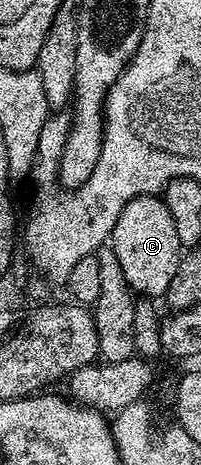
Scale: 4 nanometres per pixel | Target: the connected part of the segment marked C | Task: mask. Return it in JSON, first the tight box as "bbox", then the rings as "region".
{"bbox":[111,195,183,299],"region":[[[142,195],[123,207],[113,228],[111,248],[134,294],[145,299],[164,298],[179,268],[183,246],[179,243],[179,231],[175,231],[175,219],[171,219],[171,211],[167,211],[160,196]]]}

